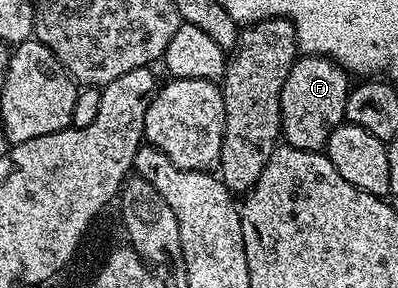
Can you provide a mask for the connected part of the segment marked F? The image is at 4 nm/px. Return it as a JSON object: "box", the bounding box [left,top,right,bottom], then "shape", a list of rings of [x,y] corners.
{"box":[280,55,352,152],"shape":[[[299,55],[280,94],[281,139],[305,152],[325,149],[332,130],[346,120],[346,99],[351,87],[352,80],[346,69],[329,56]]]}

